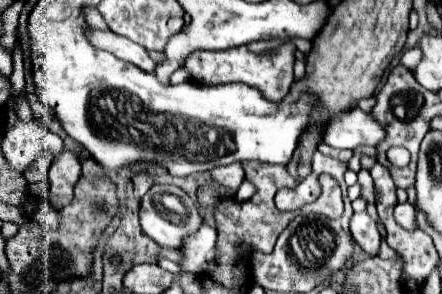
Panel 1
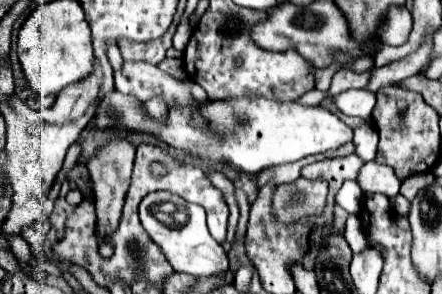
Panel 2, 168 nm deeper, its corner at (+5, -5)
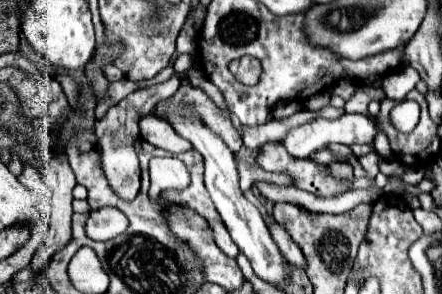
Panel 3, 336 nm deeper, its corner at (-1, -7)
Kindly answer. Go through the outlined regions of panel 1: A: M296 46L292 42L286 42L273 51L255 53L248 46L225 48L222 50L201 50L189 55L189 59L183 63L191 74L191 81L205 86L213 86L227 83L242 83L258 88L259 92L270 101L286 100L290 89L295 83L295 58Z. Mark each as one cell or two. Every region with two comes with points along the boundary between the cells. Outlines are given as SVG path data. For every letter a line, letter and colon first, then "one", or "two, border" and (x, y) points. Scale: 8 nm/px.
A: one

